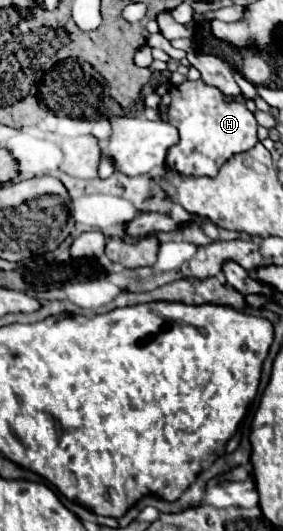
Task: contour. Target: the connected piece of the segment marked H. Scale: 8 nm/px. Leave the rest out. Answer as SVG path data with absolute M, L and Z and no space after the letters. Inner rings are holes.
M202 79L186 81L168 91L170 103L160 103L162 119L180 131L180 143L170 147L166 163L182 175L204 175L214 177L224 161L234 153L252 149L256 139L256 119L244 103L226 101L220 89L206 85ZM214 97L214 99L212 99Z

